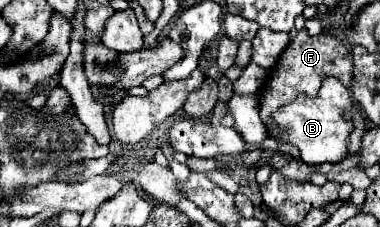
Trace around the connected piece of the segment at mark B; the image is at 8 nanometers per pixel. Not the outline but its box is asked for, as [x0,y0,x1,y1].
[267,77,351,165]

